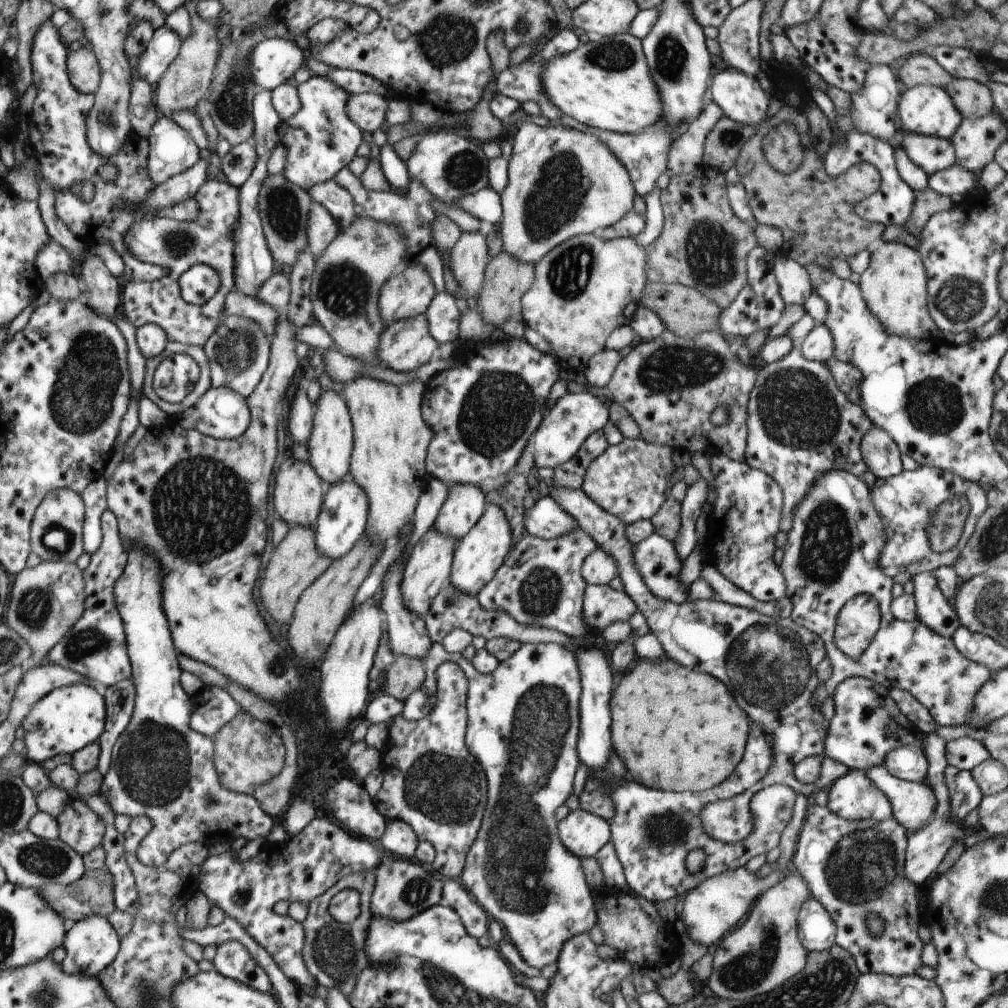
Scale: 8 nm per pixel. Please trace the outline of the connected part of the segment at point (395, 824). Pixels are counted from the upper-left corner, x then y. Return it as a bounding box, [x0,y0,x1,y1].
[379,820,419,860]

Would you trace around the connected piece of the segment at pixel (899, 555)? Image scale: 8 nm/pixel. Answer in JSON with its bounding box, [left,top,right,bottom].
[871,466,989,578]

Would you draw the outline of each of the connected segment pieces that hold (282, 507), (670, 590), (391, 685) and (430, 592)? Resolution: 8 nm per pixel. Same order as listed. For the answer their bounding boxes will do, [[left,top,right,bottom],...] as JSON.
[[271,458,323,530],[631,532,687,604],[385,656,425,702],[399,528,455,618]]

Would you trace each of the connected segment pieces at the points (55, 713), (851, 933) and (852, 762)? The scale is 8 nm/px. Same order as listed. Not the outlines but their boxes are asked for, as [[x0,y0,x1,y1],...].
[[23,684,105,764],[791,800,925,978],[823,678,921,770]]

